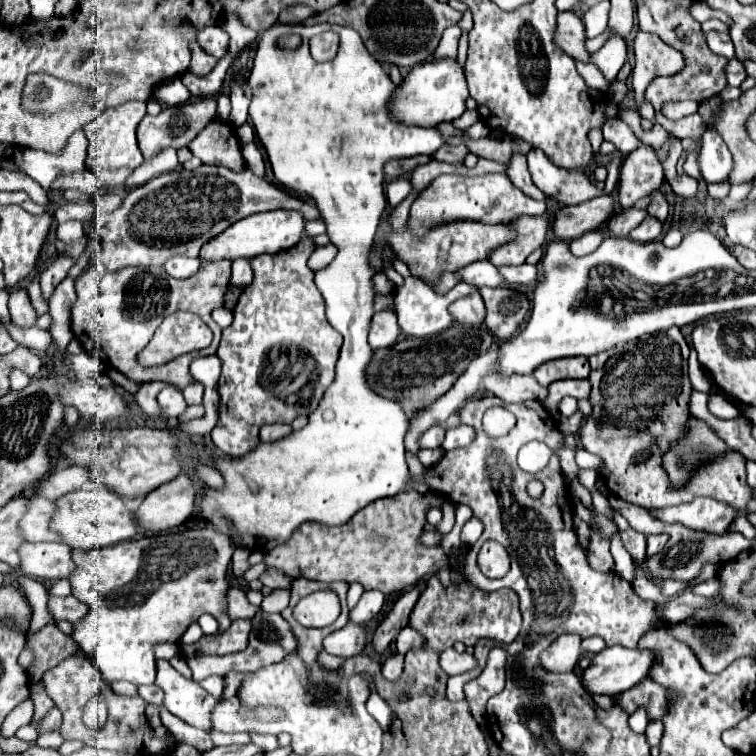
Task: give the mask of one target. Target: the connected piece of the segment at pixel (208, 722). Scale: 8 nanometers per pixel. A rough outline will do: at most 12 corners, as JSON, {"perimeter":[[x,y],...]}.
{"perimeter":[[158,660],[166,708],[188,725],[212,727],[214,696]]}

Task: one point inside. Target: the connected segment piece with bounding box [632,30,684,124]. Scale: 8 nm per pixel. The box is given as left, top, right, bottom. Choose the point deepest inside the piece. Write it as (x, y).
(653, 59)

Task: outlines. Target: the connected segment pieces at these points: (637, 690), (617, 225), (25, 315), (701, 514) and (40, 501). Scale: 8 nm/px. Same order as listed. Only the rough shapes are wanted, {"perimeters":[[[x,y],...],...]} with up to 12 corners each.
{"perimeters":[[[650,678],[618,694],[628,714],[644,706],[650,720],[668,710],[666,690]],[[636,208],[610,218],[610,234],[626,238],[646,216]],[[24,288],[12,290],[8,308],[14,324],[28,328],[36,310]],[[716,498],[652,510],[662,522],[722,534],[738,510]],[[30,498],[20,522],[28,542],[58,538],[50,530],[54,502]]]}

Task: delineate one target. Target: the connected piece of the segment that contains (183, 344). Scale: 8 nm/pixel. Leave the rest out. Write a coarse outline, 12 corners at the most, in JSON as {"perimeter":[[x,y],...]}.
{"perimeter":[[190,312],[164,318],[138,354],[142,366],[166,364],[210,346],[210,328]]}

